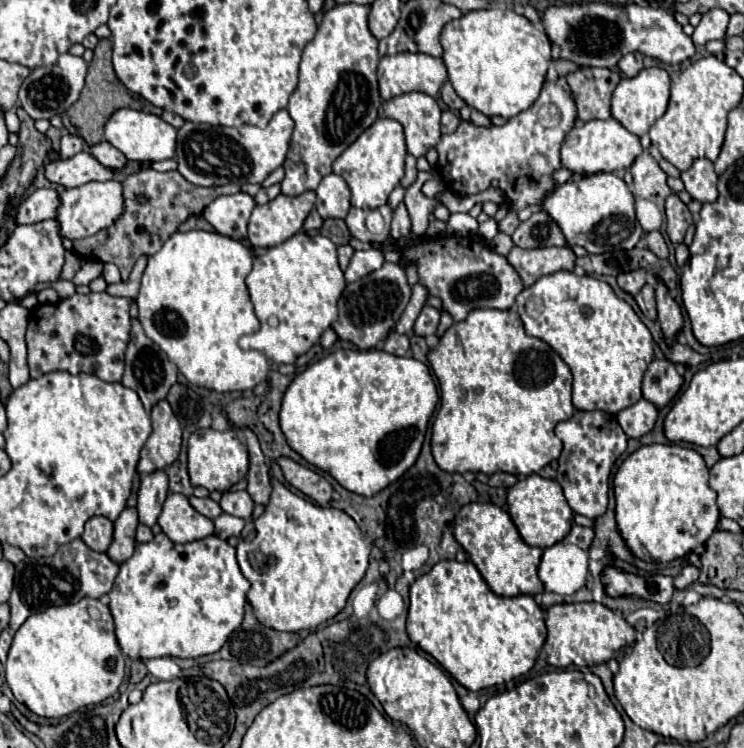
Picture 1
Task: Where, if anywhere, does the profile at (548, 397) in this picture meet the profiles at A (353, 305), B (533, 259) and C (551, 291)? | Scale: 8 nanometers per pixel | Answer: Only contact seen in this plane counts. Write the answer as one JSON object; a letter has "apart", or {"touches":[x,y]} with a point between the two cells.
{"A":"apart","B":"apart","C":{"touches":[554,350]}}

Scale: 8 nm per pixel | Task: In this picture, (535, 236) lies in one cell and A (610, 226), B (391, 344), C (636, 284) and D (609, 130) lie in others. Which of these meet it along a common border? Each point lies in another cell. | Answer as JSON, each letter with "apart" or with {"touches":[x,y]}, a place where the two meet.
{"A":{"touches":[557,225]},"B":"apart","C":"apart","D":"apart"}

